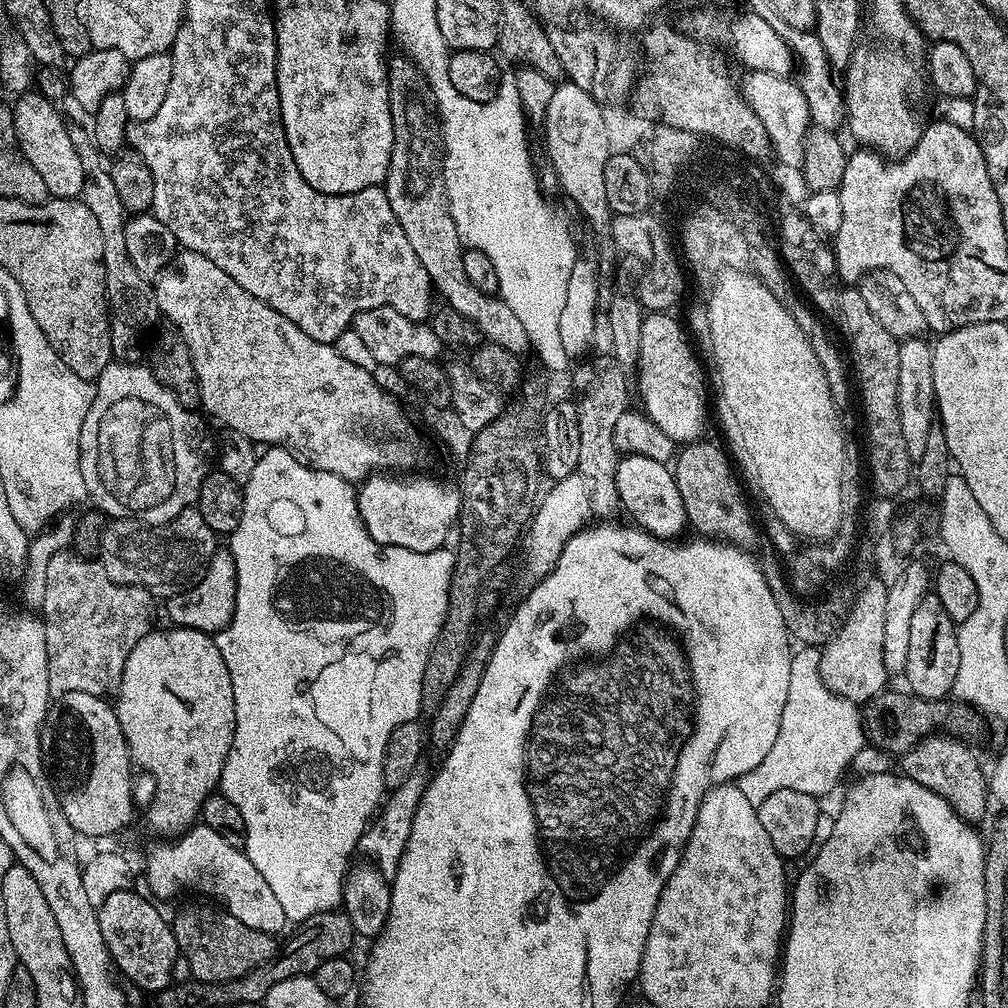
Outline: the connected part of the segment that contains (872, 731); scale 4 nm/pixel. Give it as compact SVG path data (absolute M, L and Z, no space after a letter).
M885 690L863 705L864 731L867 733L867 743L871 747L881 748L889 754L903 754L933 730L947 729L957 738L969 738L968 736L974 735L980 728L981 721L974 715L973 709L963 702L953 703L953 708L948 708L947 699L924 700L921 696L912 695L908 690L892 691Z

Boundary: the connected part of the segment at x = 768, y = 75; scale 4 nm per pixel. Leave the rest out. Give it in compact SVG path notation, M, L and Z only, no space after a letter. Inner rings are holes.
M773 72L747 73L742 95L754 114L762 120L766 134L772 143L775 159L786 166L803 168L804 140L810 127L810 110L806 106L806 98L802 94L799 83L788 76L779 76Z

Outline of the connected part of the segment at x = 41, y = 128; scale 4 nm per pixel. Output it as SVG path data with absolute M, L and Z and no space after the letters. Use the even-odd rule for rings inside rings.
M38 90L19 93L12 104L14 130L18 130L18 142L22 146L22 154L26 154L26 162L30 162L30 166L38 170L42 182L46 182L49 197L71 200L84 191L82 158L78 158L74 142L70 142L69 125L64 124L56 108L59 107Z

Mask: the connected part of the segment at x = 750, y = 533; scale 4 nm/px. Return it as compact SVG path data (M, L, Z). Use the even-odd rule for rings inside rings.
M708 438L693 440L675 453L674 478L678 482L678 494L682 494L682 506L688 515L688 524L696 527L701 537L711 538L737 546L748 546L757 539L758 532L752 529L752 516L744 501L744 492L732 473L728 456Z

